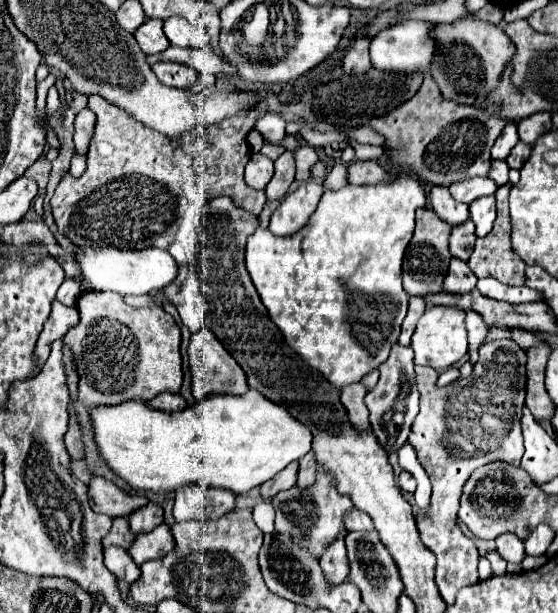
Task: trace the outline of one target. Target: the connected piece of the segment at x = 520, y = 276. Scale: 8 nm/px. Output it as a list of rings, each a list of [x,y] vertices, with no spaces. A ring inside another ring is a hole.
[[[511,182],[497,188],[497,192],[495,192],[495,196],[497,196],[497,220],[493,224],[493,230],[485,238],[477,238],[475,250],[473,250],[467,264],[477,278],[491,276],[491,278],[497,278],[499,282],[507,282],[509,286],[523,286],[527,264],[521,262],[521,258],[517,258],[513,254],[511,242],[509,242],[509,190],[511,190]]]

